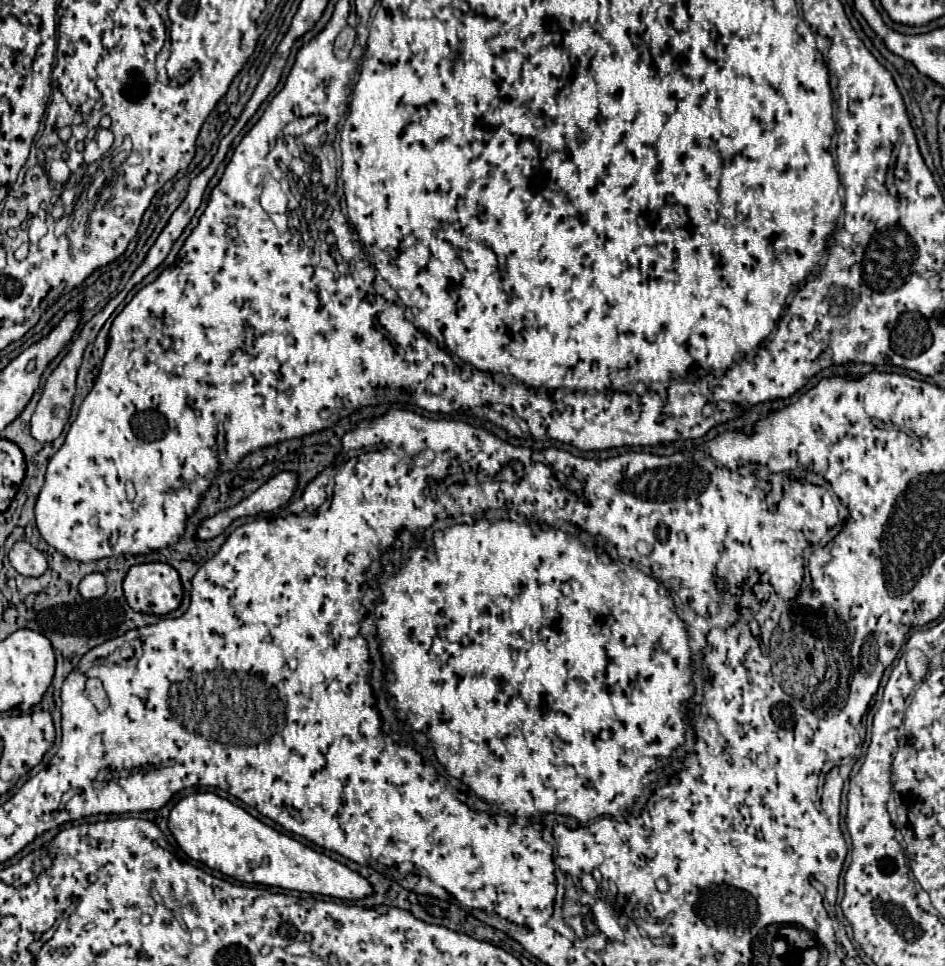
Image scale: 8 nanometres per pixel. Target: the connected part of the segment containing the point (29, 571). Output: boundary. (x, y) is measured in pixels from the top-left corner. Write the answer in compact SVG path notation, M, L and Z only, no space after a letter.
M16 542L8 558L12 568L22 576L42 576L46 572L46 558L28 542Z

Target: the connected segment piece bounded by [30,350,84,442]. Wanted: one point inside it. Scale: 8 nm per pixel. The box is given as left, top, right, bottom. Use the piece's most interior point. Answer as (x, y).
(52, 412)

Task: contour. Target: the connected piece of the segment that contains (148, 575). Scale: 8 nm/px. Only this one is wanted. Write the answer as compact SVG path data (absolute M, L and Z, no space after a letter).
M164 562L136 564L124 578L126 602L144 614L168 614L182 602L178 572Z

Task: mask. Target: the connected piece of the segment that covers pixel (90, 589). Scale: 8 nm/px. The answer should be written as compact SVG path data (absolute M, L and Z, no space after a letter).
M90 572L80 582L80 594L84 598L100 598L106 592L106 578L102 572Z

